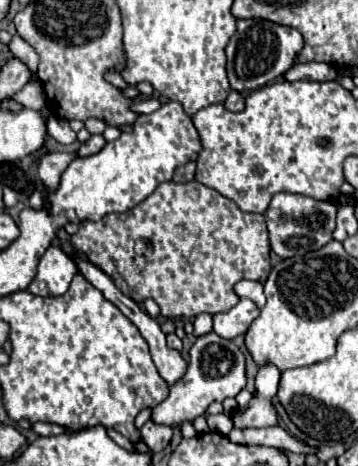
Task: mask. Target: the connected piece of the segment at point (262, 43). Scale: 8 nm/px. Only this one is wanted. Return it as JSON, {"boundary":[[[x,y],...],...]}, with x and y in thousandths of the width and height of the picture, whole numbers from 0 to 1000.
{"boundary":[[[665,43],[665,60],[631,99],[637,176],[659,197],[704,197],[732,189],[816,146],[821,120],[844,103],[844,73],[821,60],[782,56],[749,43]]]}

